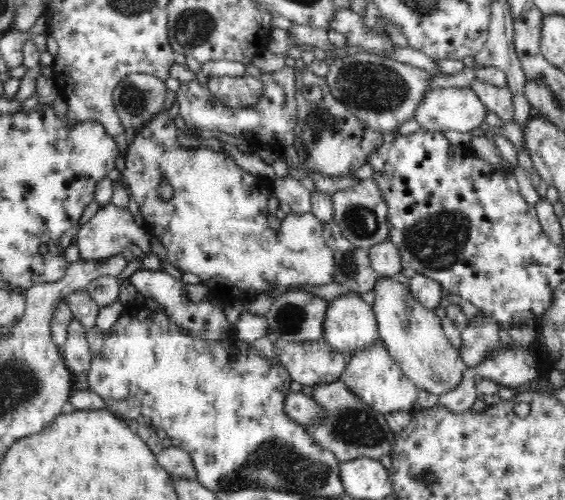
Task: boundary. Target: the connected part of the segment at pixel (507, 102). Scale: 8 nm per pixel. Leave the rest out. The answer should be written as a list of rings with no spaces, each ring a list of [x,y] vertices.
[[[475,77],[470,89],[479,97],[479,100],[485,104],[486,109],[496,113],[501,120],[513,121],[513,94],[509,87],[494,87],[485,81],[480,81]]]

